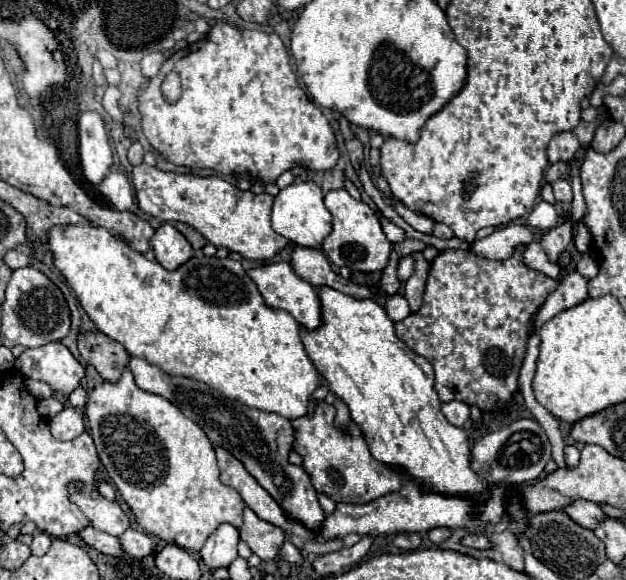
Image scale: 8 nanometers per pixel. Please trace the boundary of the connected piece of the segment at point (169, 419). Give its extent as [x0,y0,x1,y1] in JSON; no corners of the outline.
[85,370,245,554]

